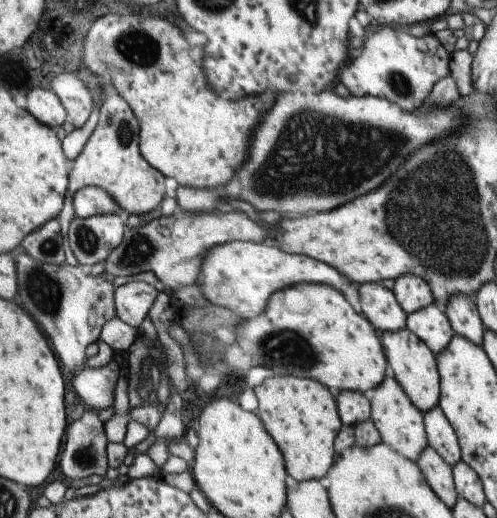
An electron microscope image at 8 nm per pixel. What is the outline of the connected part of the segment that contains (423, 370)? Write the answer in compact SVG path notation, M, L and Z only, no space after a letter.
M406 327L397 331L384 331L380 336L382 336L391 376L399 381L403 391L421 413L432 410L436 407L436 402L439 402L441 390L438 388L437 362L434 362L432 352Z

